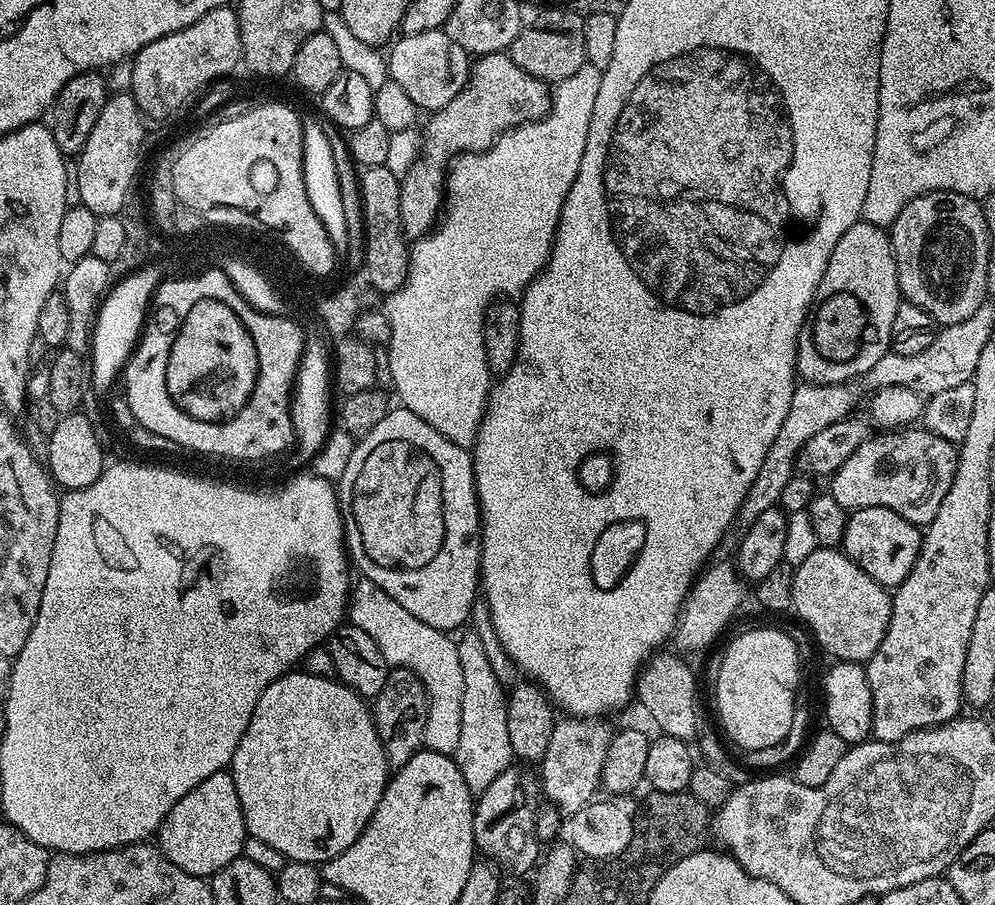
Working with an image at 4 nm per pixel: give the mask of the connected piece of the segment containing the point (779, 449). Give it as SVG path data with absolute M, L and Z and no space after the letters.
M849 382L846 384L806 384L797 383L794 390L794 398L790 398L790 410L786 410L786 422L778 430L778 438L774 438L774 443L770 445L770 450L766 450L766 458L762 458L762 470L758 470L758 475L754 477L754 482L750 490L746 490L746 498L736 515L735 527L743 530L754 526L754 518L762 515L763 511L775 508L779 505L782 489L786 482L794 474L796 466L796 455L818 434L818 430L826 430L839 420L849 419L856 408L856 403L860 400L859 383Z

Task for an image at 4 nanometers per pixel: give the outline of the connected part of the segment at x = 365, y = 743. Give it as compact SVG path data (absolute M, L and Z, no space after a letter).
M289 670L274 682L270 682L266 690L262 690L262 698L258 698L258 706L254 706L254 714L250 714L250 722L234 750L230 771L234 786L238 790L238 802L242 806L245 833L274 846L274 850L282 850L285 861L317 866L322 866L327 860L342 854L359 838L364 827L370 822L390 779L390 765L384 752L384 741L376 729L369 701L332 676L315 676L303 670Z

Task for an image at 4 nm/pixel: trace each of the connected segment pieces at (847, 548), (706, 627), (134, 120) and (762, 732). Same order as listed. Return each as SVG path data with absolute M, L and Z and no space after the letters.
M870 506L857 508L849 515L842 550L859 568L866 570L870 578L892 590L910 574L920 553L921 539L921 529L906 518L894 514L894 510Z
M711 563L703 571L696 583L692 585L692 590L688 593L688 599L684 601L674 633L677 649L685 648L688 652L696 652L699 648L710 647L723 634L724 627L732 620L732 615L744 604L746 581L736 571L735 563L716 563Z
M131 91L109 95L102 106L102 114L98 114L98 122L94 122L94 130L90 130L90 138L86 138L86 146L75 161L80 203L85 204L95 216L115 216L122 210L124 192L135 164L140 127L144 123L145 117Z
M752 628L736 636L728 644L720 669L716 672L716 712L720 715L723 735L733 740L745 753L760 752L786 738L792 720L798 714L796 687L800 684L800 656L796 644L776 628Z

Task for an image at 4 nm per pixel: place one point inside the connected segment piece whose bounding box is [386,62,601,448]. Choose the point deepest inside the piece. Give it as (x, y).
(502, 207)

